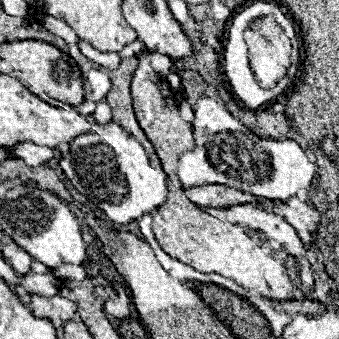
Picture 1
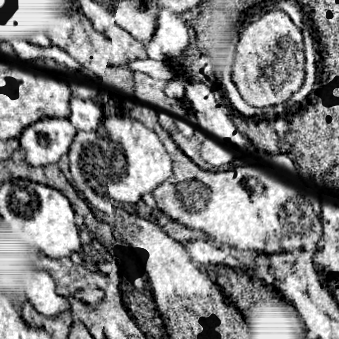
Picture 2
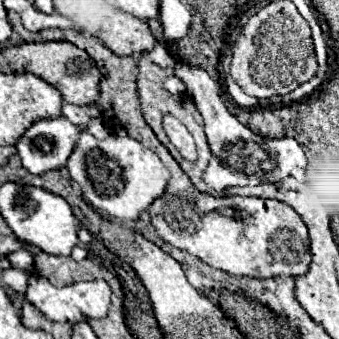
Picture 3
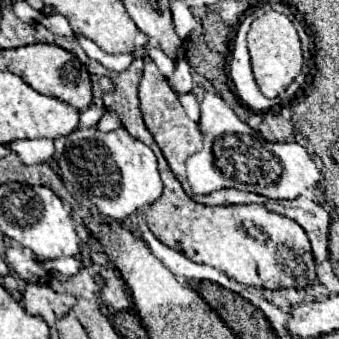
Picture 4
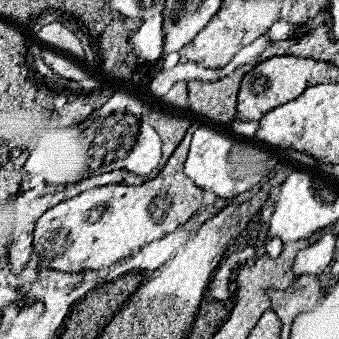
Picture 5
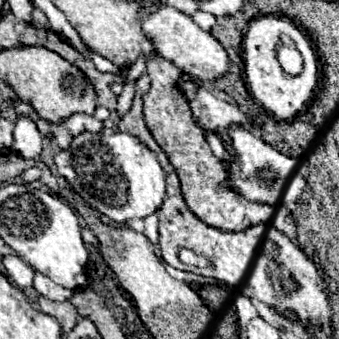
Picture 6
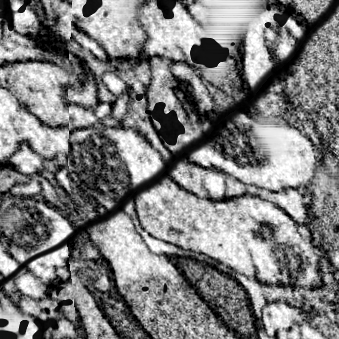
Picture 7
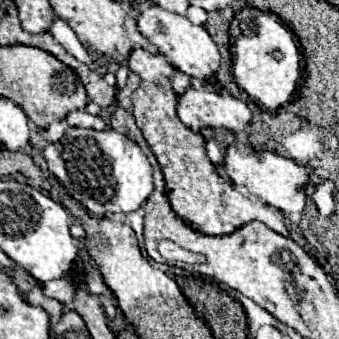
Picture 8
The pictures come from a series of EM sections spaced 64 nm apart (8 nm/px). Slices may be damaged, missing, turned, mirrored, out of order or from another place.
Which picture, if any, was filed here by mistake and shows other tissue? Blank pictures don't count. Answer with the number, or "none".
none

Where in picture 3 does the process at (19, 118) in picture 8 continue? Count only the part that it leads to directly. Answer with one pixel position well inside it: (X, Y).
(47, 145)

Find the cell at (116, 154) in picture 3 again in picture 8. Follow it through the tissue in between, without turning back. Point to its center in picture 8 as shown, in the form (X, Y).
(104, 170)

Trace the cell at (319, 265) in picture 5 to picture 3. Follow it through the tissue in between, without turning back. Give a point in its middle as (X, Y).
(73, 304)

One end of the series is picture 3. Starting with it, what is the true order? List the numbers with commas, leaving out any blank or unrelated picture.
3, 2, 5, 4, 1, 7, 6, 8

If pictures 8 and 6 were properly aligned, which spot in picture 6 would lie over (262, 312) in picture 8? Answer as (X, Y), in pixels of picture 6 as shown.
(246, 304)

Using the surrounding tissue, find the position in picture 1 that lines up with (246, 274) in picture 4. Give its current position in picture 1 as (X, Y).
(253, 279)

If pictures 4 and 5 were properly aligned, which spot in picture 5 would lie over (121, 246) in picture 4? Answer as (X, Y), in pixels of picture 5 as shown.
(227, 228)

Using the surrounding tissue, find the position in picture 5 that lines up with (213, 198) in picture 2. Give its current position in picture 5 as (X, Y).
(142, 211)

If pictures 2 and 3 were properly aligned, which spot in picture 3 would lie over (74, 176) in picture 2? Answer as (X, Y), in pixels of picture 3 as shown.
(72, 177)

